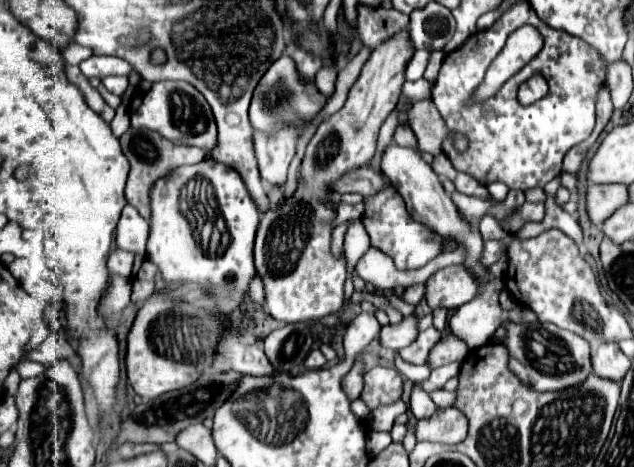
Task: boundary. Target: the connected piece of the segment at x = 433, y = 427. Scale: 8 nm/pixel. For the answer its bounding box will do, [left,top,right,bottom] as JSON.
[416,408,468,444]

